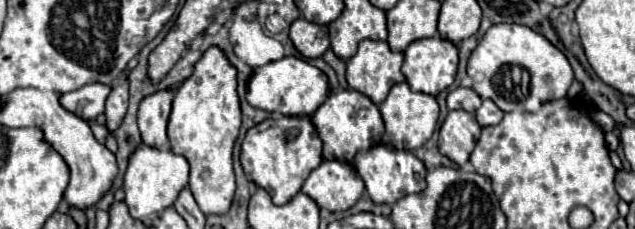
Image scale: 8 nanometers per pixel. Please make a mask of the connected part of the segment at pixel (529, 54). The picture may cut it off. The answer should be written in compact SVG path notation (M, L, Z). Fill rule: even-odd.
M493 24L471 54L467 62L467 76L473 80L473 90L481 98L493 100L503 112L535 112L543 102L565 98L567 88L573 82L573 70L565 54L535 30L519 24ZM505 66L519 66L529 70L527 88L517 88L521 86L517 82L511 84L513 88L501 88L501 82L505 82L501 70Z

